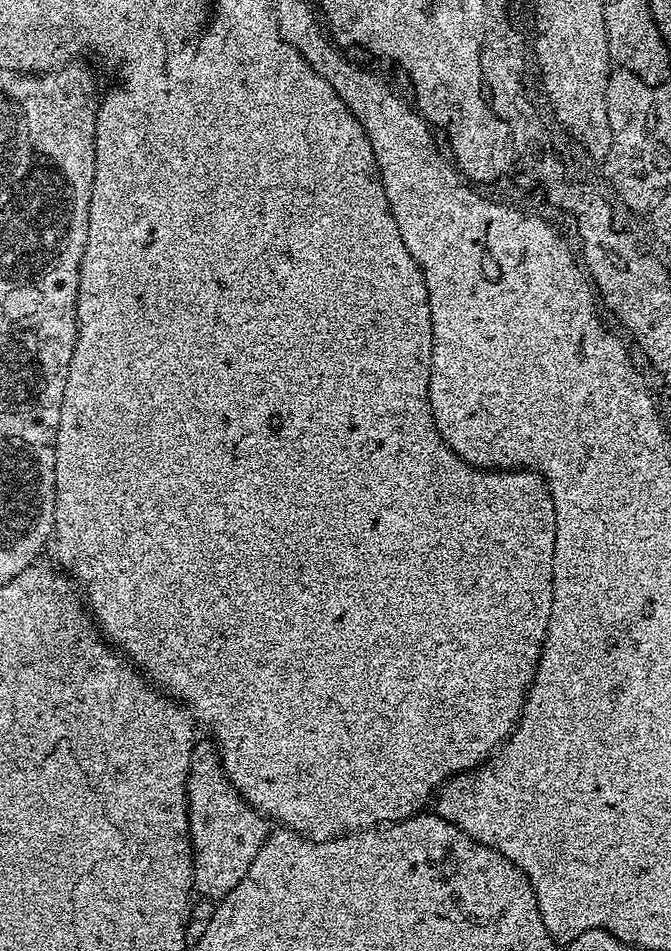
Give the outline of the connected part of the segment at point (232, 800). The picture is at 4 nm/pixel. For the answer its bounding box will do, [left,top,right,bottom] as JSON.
[184,745,272,894]

